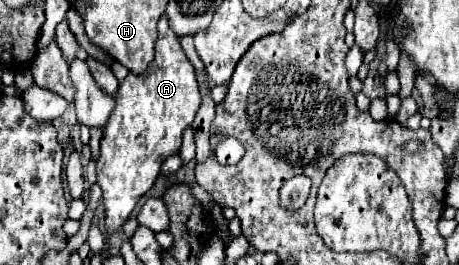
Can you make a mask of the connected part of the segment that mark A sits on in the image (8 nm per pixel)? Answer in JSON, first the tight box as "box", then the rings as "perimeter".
{"box":[96,17,200,231],"perimeter":[[[168,17],[158,21],[156,57],[144,75],[128,73],[118,85],[116,105],[104,127],[102,155],[96,165],[98,185],[102,187],[102,205],[106,207],[106,231],[122,229],[138,199],[154,185],[160,165],[166,157],[180,151],[182,131],[192,125],[200,93],[194,77],[194,67],[180,47],[180,37],[170,29]]]}

